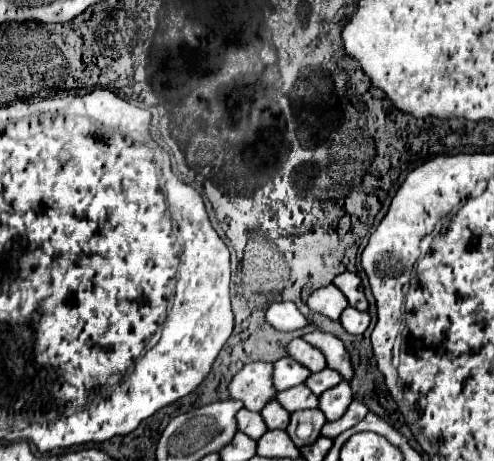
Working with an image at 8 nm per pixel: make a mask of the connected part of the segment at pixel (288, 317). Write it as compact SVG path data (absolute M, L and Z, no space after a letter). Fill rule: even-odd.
M292 301L270 305L266 311L266 321L278 331L296 331L308 325L308 319L298 311Z

